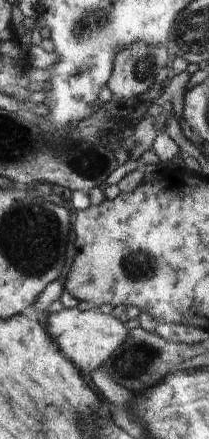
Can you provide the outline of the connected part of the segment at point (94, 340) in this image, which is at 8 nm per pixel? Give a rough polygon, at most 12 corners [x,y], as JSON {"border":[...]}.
{"border":[[97,308],[49,314],[48,333],[84,377],[127,340]]}

